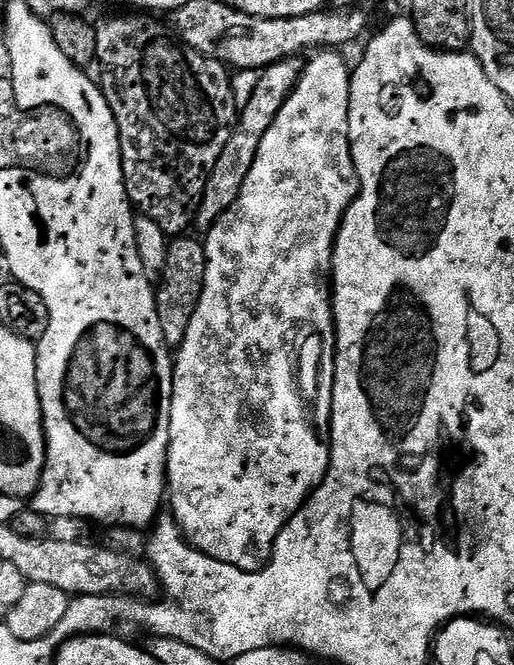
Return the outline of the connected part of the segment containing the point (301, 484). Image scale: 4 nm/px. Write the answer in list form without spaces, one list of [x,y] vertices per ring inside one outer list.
[[[320,50],[311,61],[305,63],[304,72],[296,89],[288,95],[288,101],[274,118],[270,130],[258,146],[258,158],[246,174],[246,186],[242,194],[214,226],[207,229],[208,240],[203,241],[206,254],[206,278],[194,318],[186,330],[186,338],[175,349],[172,365],[172,401],[170,402],[170,446],[168,447],[168,483],[166,500],[185,540],[202,554],[218,562],[238,566],[244,572],[256,572],[272,558],[278,534],[288,524],[288,519],[297,512],[324,480],[330,462],[329,441],[320,437],[320,431],[329,427],[332,419],[332,391],[336,369],[336,323],[332,317],[332,294],[330,273],[332,270],[332,247],[352,199],[360,192],[360,178],[356,174],[356,163],[352,157],[352,143],[348,141],[348,111],[350,110],[350,86],[352,72],[350,64],[336,50]]]

